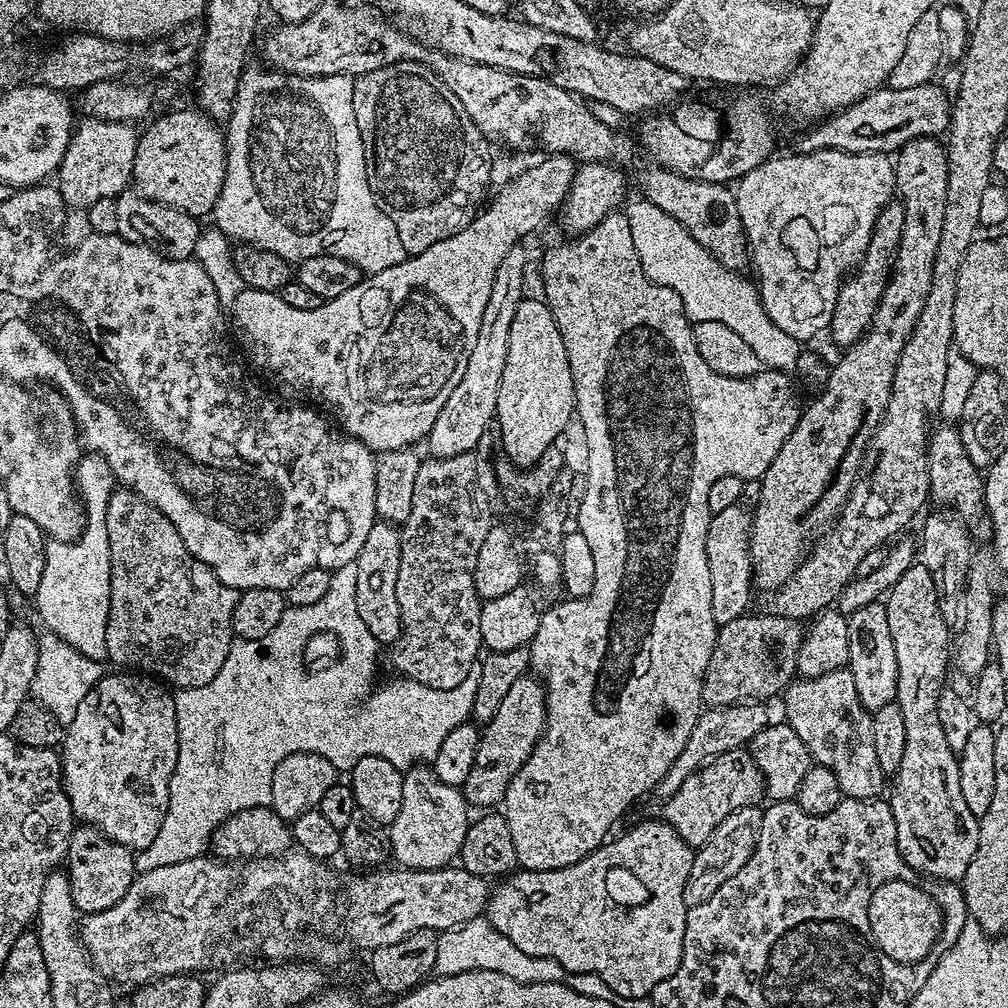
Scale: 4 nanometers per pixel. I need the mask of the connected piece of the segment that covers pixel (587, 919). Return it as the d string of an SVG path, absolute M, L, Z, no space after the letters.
M663 819L648 820L642 824L636 824L629 830L625 836L609 839L607 842L595 848L586 858L582 858L577 864L571 864L565 868L559 868L553 872L529 872L527 870L516 870L511 874L505 875L499 881L500 884L491 889L488 897L488 907L486 909L486 919L492 925L498 934L510 938L518 950L524 951L525 954L546 958L558 962L566 969L567 972L577 972L578 974L590 974L593 972L614 994L622 998L634 998L642 1000L651 997L654 986L666 978L670 978L678 970L682 962L682 950L684 949L684 935L686 934L686 914L688 907L684 901L684 887L690 878L692 869L692 857L694 850L682 839L669 824L665 824Z

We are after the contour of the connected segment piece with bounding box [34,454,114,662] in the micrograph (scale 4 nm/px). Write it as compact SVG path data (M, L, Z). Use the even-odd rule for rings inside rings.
M88 454L77 465L74 482L86 505L86 523L79 540L48 540L46 570L34 603L48 622L47 631L59 636L71 648L97 662L108 655L106 630L110 610L110 542L106 534L106 506L114 491L114 477L107 460ZM88 503L88 504L87 504Z

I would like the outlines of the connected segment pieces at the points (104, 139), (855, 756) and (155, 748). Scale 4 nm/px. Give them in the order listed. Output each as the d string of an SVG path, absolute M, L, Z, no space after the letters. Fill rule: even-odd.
M89 114L85 115L84 118L85 120L81 124L79 121L75 125L64 160L58 169L58 177L60 176L59 194L72 210L91 210L101 202L111 201L111 196L116 196L124 187L129 187L138 139L137 129L132 129L134 127L131 123L99 120L98 117Z
M847 667L824 674L822 678L797 679L787 687L782 700L787 724L802 738L819 767L834 770L834 778L838 778L845 797L875 800L883 788L885 791L886 774L882 766L878 766L878 753L874 751L872 712L864 708L854 674Z
M120 674L124 676L101 675L96 685L82 698L78 706L78 714L66 725L66 731L62 743L62 779L64 789L70 798L73 817L83 822L89 828L96 828L106 838L118 842L122 846L133 850L143 850L158 838L158 830L166 818L166 806L170 798L170 778L174 766L178 762L178 726L176 725L176 702L173 693L163 683L149 678L144 674Z

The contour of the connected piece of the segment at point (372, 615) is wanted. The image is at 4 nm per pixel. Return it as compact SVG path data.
M378 522L370 530L360 555L354 563L358 570L358 614L362 622L366 622L366 630L377 642L377 645L395 645L400 639L402 627L400 624L400 606L398 604L398 566L402 562L402 546L400 533L391 524Z

